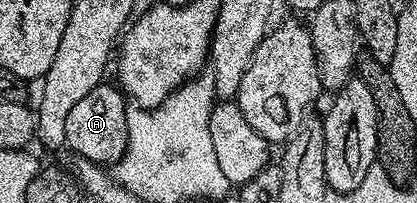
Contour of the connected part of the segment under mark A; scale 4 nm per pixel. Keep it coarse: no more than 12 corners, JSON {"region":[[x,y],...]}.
{"region":[[91,88],[67,112],[65,146],[109,168],[128,143],[127,99]]}

